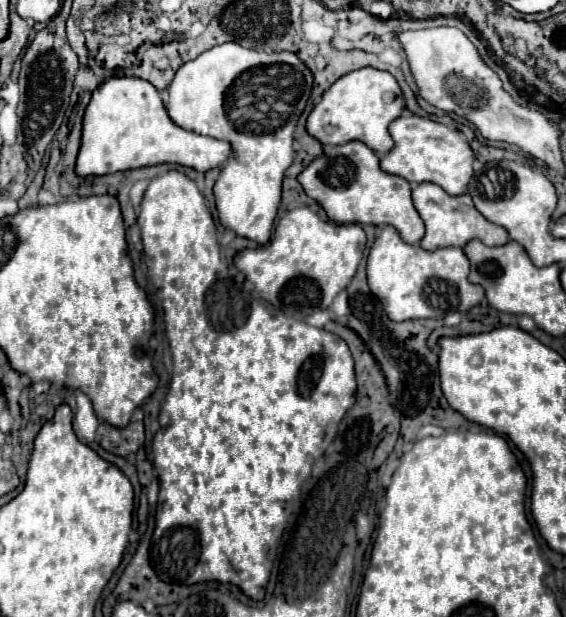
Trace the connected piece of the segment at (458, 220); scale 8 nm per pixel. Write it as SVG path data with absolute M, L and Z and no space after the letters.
M418 183L412 189L412 199L416 205L416 211L420 213L422 221L426 223L426 235L420 241L420 247L426 251L436 251L442 247L464 247L472 239L480 239L486 245L506 245L510 241L508 231L504 227L498 227L490 223L472 203L472 197L460 195L452 197L442 187L434 183Z

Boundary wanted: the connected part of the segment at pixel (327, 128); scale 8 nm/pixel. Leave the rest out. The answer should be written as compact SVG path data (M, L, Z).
M364 67L340 77L314 107L306 121L306 129L324 145L344 145L348 141L362 141L378 155L386 155L394 141L388 133L388 125L404 111L404 95L396 79L388 71Z

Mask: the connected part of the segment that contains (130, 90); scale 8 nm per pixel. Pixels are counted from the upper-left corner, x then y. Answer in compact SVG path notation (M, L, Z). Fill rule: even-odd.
M112 77L104 81L86 107L82 147L76 161L80 175L108 175L158 163L178 163L196 171L220 167L230 157L232 145L178 127L166 113L158 89L140 77Z

